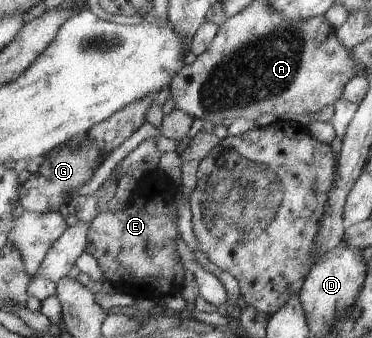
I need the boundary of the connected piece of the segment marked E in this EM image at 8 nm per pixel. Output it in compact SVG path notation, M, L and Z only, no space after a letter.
M200 130L182 155L179 184L174 184L159 172L147 174L137 181L125 207L115 212L103 209L88 225L85 252L95 257L104 277L116 291L128 293L135 299L147 297L158 301L181 289L186 270L176 250L180 233L175 196L177 192L186 198L191 195L197 183L198 165L219 142L213 131Z

